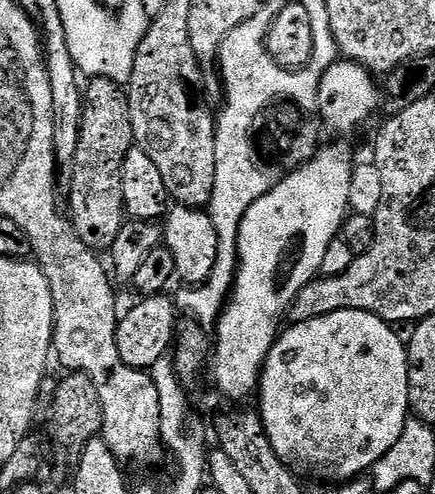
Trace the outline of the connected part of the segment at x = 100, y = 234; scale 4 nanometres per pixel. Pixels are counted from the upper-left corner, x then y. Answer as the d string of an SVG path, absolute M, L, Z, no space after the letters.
M101 77L92 78L84 88L84 107L82 127L79 129L77 163L71 174L78 183L73 195L78 201L71 205L69 217L72 229L86 246L98 253L108 252L120 233L125 222L125 203L123 189L123 161L135 143L134 129L131 123L130 100L120 84Z

